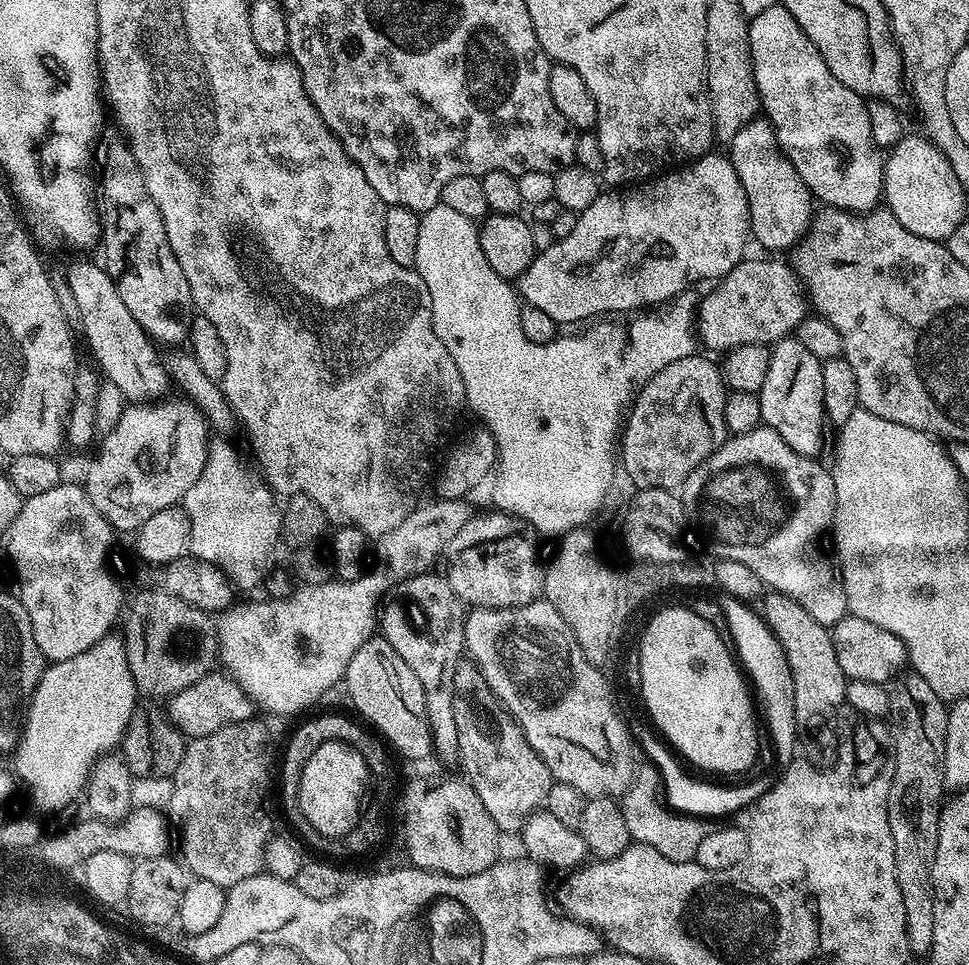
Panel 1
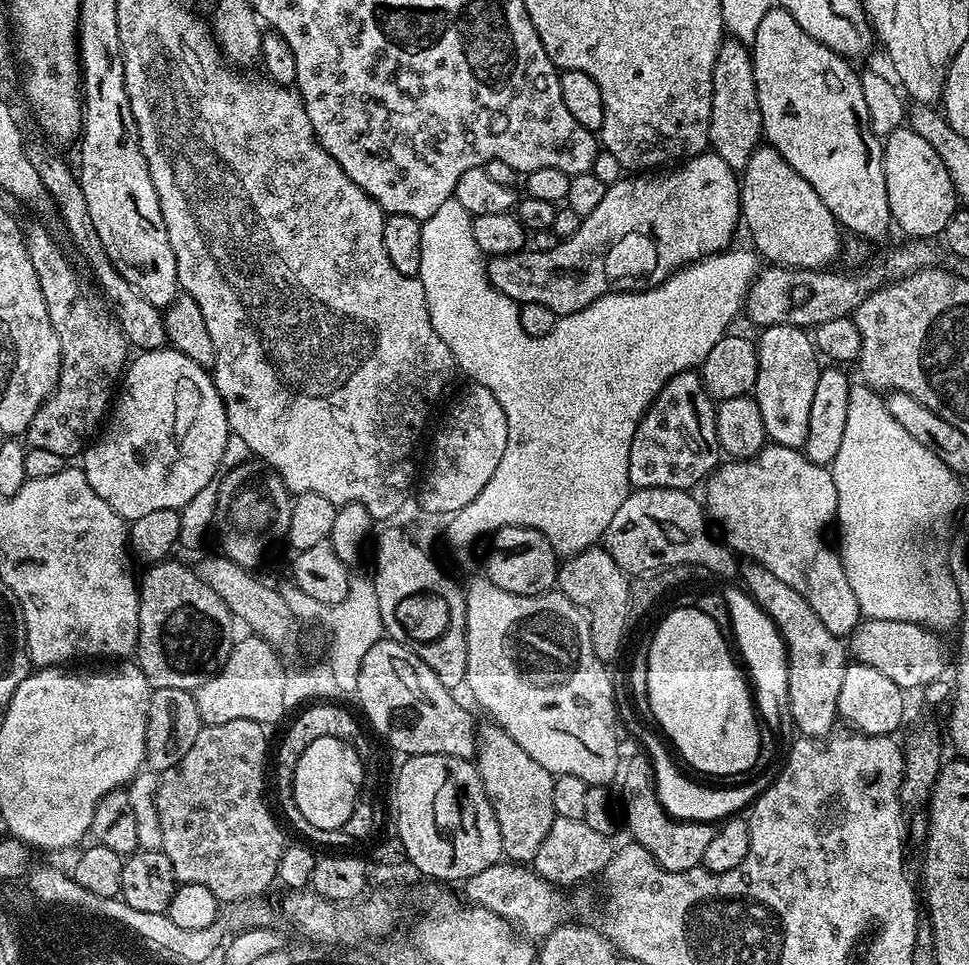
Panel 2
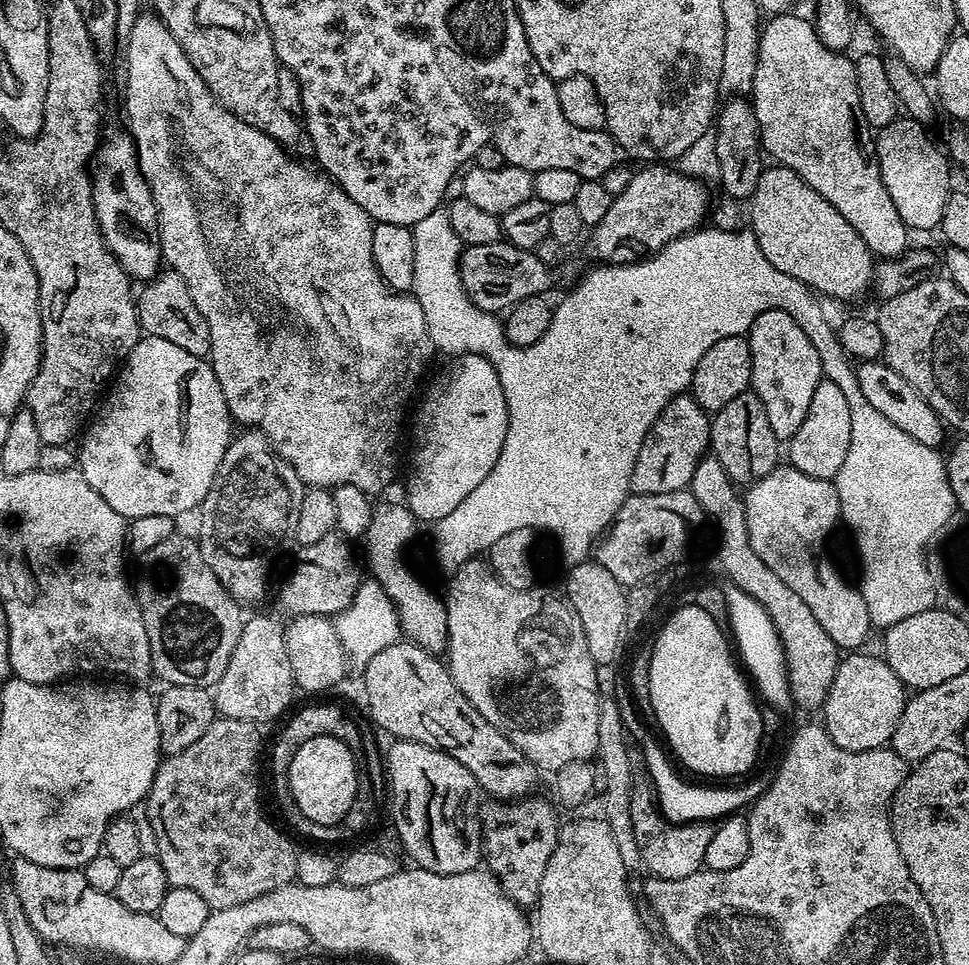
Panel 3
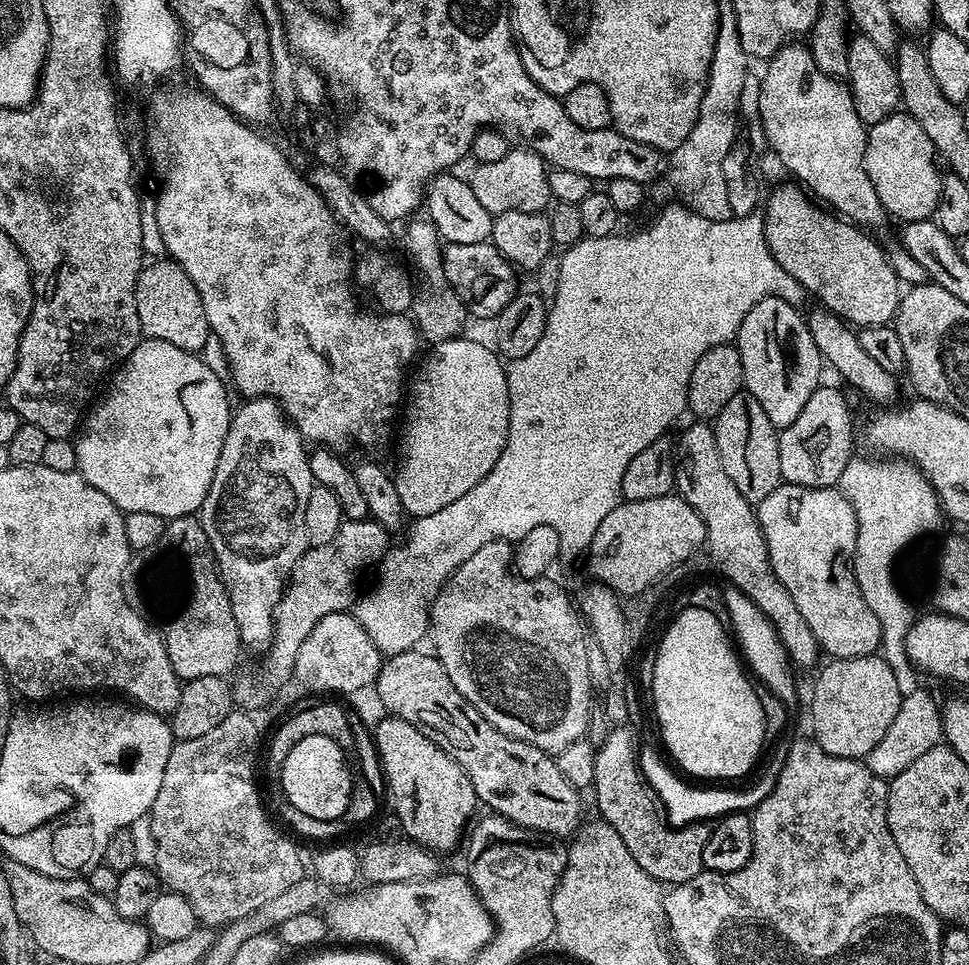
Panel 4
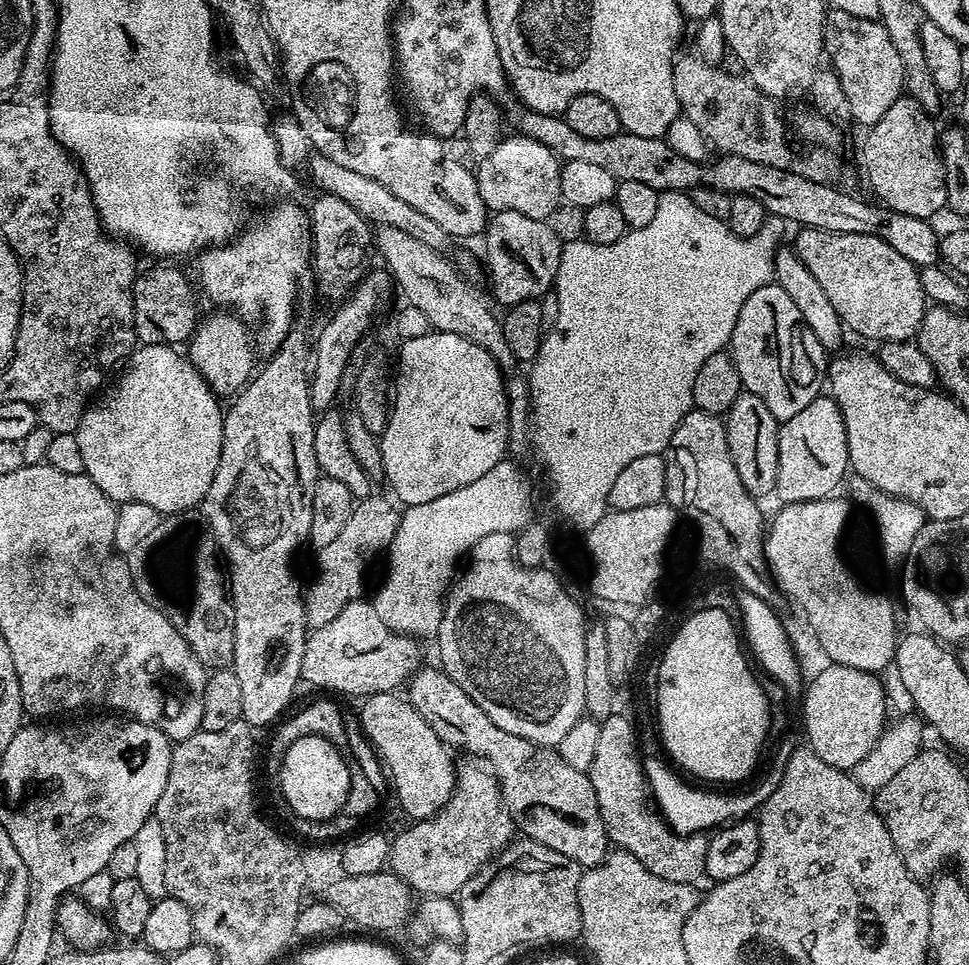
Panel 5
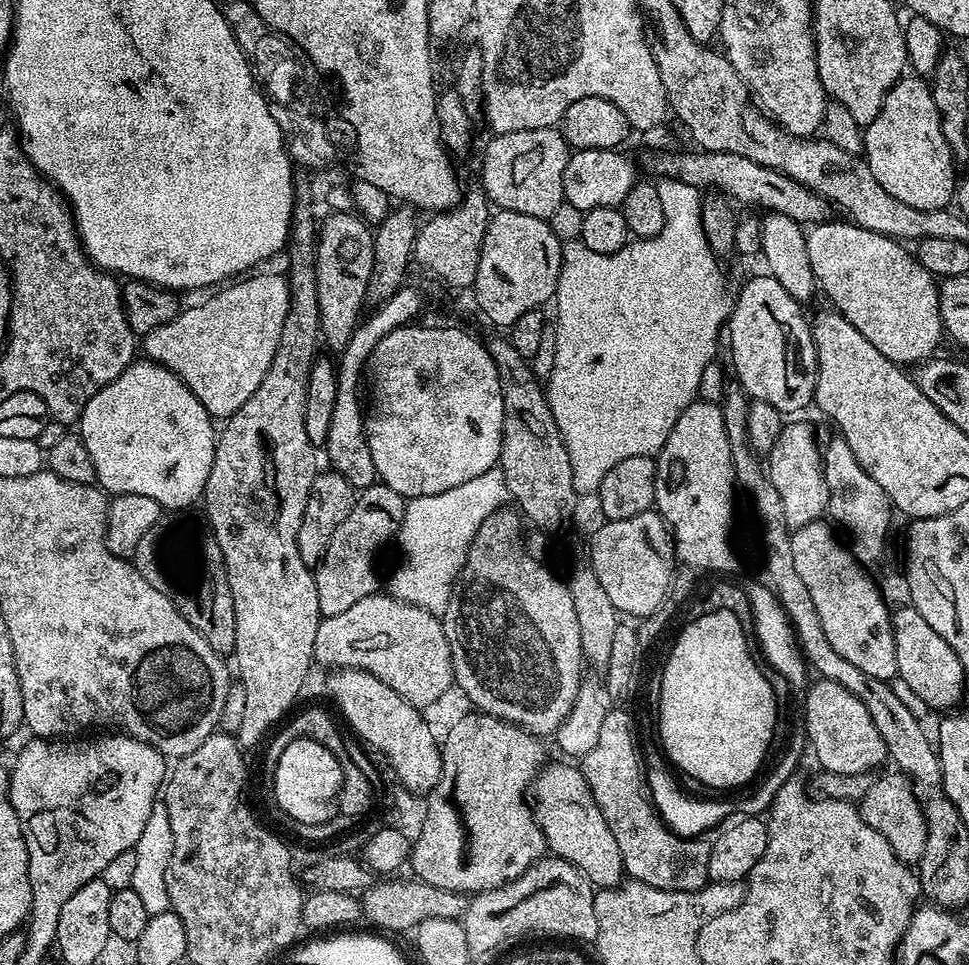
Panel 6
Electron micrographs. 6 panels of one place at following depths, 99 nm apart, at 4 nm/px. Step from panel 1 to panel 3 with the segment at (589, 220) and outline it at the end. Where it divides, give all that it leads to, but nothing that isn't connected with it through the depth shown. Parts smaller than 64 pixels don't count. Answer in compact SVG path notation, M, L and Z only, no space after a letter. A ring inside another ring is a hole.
M660 162L641 168L644 168L641 172L633 171L630 186L626 186L622 194L612 197L606 218L602 218L591 231L593 234L590 246L593 254L598 258L597 261L606 264L635 264L638 260L662 251L667 244L674 242L680 236L697 231L709 219L710 203L708 204L708 192L704 189L707 187L701 181L694 180L679 170L671 172L668 169L671 167ZM499 240L494 243L486 243L482 246L467 245L460 256L460 277L462 278L463 288L467 296L471 298L479 309L487 312L503 313L505 310L517 304L522 298L545 295L547 289L552 284L551 267L544 264L536 256L535 251L514 247L505 240Z

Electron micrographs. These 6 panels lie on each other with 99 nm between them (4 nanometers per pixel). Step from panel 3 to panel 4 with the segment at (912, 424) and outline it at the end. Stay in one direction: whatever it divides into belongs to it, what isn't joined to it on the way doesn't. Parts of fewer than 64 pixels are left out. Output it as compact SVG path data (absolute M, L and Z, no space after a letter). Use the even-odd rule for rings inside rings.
M816 306L812 313L807 313L808 329L810 338L814 338L814 346L818 346L821 361L826 362L853 388L856 392L861 392L872 406L892 406L897 403L896 399L900 396L898 377L890 374L883 366L874 362L866 350L862 350L860 337L845 321L833 312L829 312L823 306ZM852 331L852 332L851 332Z

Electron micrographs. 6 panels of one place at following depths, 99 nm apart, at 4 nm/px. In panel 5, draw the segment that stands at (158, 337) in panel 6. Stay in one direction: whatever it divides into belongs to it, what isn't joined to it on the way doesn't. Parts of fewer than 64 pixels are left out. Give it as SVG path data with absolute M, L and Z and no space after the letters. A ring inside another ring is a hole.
M216 315L220 316L201 319L197 324L196 333L186 345L186 355L217 397L232 398L243 392L252 379L257 367L256 356L252 353L252 336L244 329L247 327L235 315Z

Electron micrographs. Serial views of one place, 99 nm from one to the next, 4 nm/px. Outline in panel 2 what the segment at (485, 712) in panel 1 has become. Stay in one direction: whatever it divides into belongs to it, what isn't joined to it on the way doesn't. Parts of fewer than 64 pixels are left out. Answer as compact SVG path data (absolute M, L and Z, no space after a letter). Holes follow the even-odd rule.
M494 722L480 724L476 729L476 755L474 763L478 774L482 778L482 786L486 790L488 799L492 801L492 809L498 822L498 830L502 834L502 846L504 847L504 856L512 862L532 862L535 861L538 854L538 846L550 834L550 826L556 821L557 814L554 810L554 777L552 773L546 771L506 730L502 730Z

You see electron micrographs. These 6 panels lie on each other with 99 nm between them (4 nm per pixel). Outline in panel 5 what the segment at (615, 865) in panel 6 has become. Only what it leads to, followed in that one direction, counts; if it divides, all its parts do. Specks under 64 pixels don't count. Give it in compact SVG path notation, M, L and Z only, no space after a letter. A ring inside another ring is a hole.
M424 666L415 672L406 685L406 699L422 718L426 718L430 730L434 730L449 749L461 748L472 755L469 757L488 760L484 762L496 777L504 806L527 839L550 846L550 850L558 850L558 854L566 854L566 858L578 862L581 869L604 861L610 851L610 841L587 772L574 770L574 766L551 747L535 744L494 726L494 722L486 718L482 706L475 704L470 694L439 667Z

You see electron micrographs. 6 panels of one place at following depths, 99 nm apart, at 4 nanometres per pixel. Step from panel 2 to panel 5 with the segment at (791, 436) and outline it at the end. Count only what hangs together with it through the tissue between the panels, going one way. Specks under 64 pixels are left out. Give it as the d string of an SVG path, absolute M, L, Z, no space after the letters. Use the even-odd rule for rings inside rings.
M770 283L754 290L734 322L730 355L740 375L743 391L754 394L766 402L766 410L778 422L794 418L806 410L815 396L821 395L820 375L826 372L824 347L806 326L798 306L782 286Z

